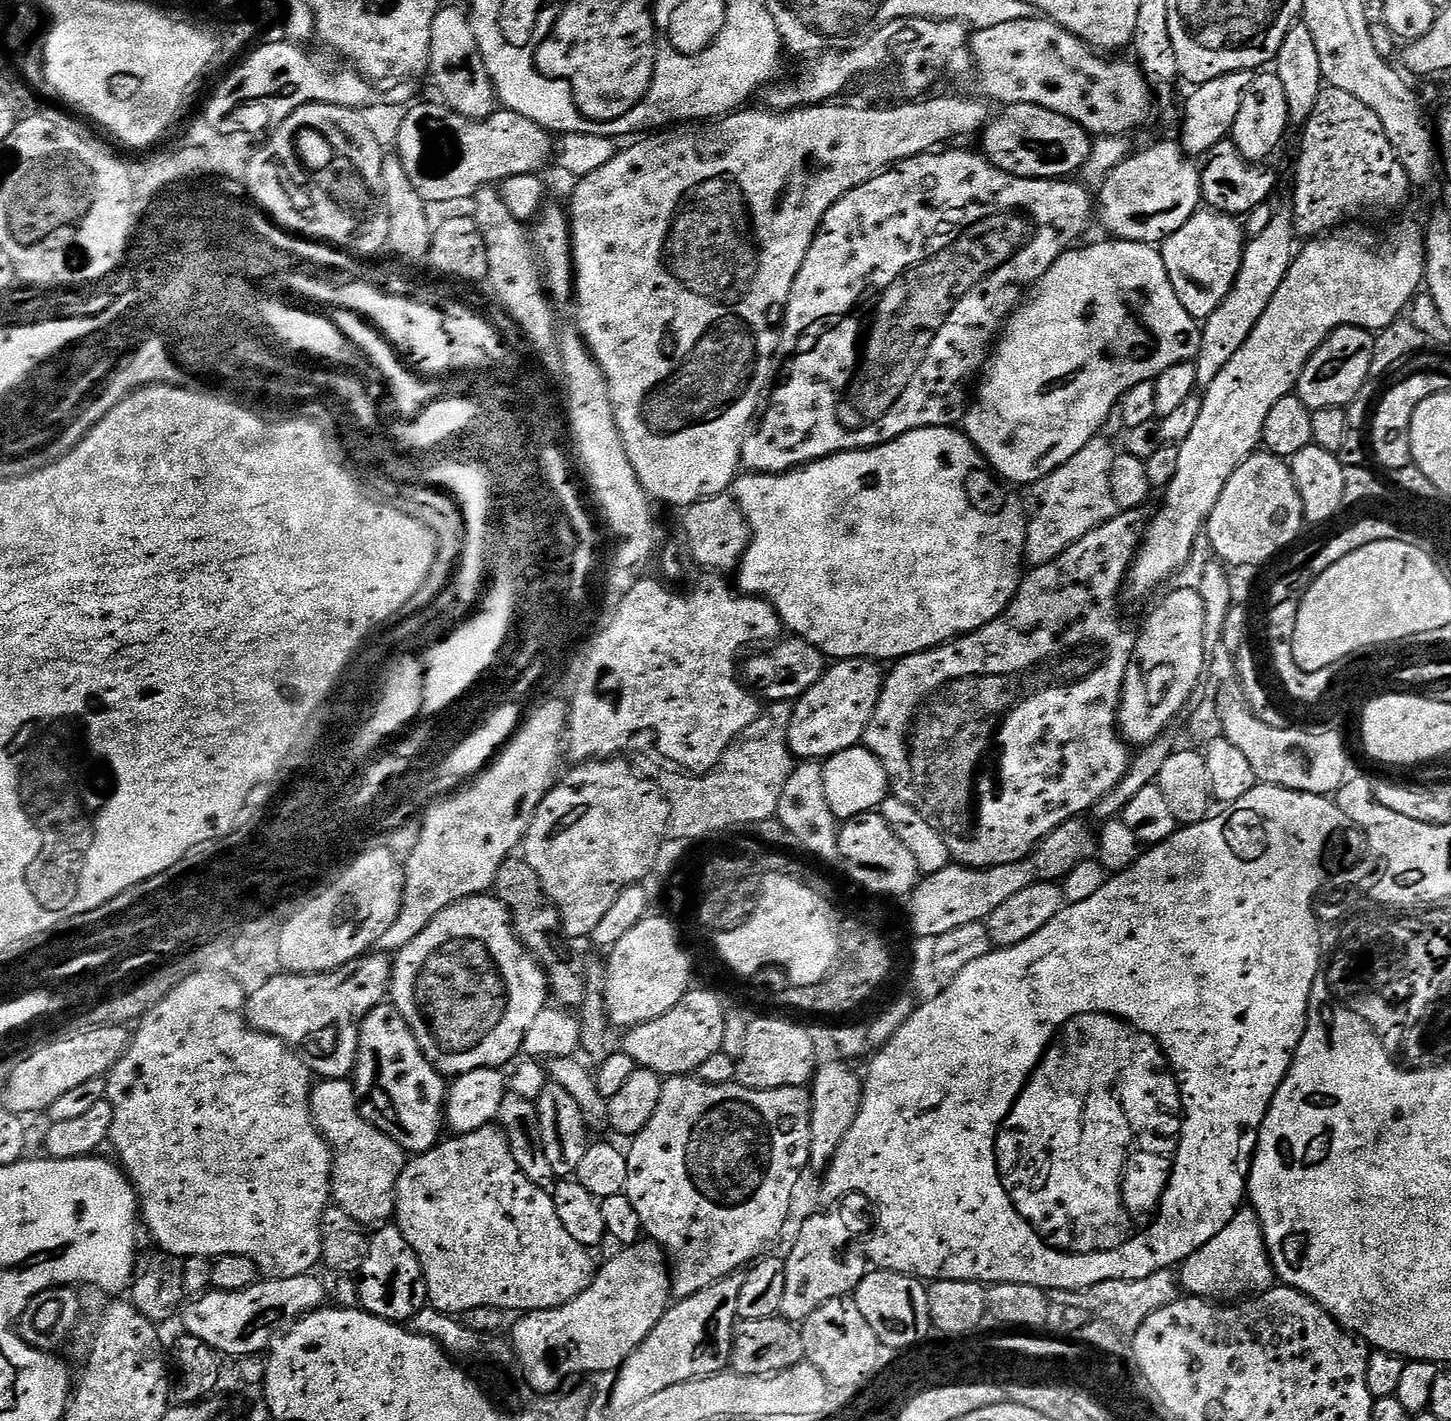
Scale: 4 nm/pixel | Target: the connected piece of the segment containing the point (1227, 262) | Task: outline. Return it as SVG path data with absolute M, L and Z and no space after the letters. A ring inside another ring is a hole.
M1197 210L1182 230L1174 230L1174 234L1159 245L1174 294L1178 294L1178 302L1186 306L1197 322L1203 322L1214 314L1230 294L1242 266L1245 245L1245 225L1237 217L1211 210Z

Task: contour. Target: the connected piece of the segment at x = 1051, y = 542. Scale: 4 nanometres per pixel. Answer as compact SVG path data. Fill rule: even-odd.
M1101 434L1086 442L1074 458L1027 489L1028 537L1024 543L1024 555L1029 565L1049 564L1051 560L1057 560L1066 549L1074 546L1074 542L1118 514L1114 490L1110 490L1110 474L1118 452L1112 449L1106 436Z

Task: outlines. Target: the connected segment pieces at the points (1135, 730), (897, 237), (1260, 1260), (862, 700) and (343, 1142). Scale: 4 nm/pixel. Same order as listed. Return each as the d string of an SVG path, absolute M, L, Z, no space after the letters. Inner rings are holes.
M1195 587L1192 588L1180 588L1177 592L1172 592L1152 613L1148 616L1148 621L1144 624L1144 629L1139 629L1136 638L1136 648L1132 652L1132 661L1130 666L1126 670L1124 675L1124 693L1120 695L1120 709L1117 712L1117 723L1121 735L1130 741L1133 745L1145 746L1149 742L1153 741L1161 731L1172 723L1172 720L1176 715L1183 709L1184 704L1190 698L1192 691L1196 688L1197 684L1201 683L1202 675L1206 671L1206 665L1204 663L1204 652L1203 652L1203 624L1206 622L1206 614L1204 613L1203 599L1200 597L1199 591Z
M956 148L956 149L954 149L954 150L953 150L953 152L940 152L940 151L944 151L944 150L933 150L933 151L931 151L931 152L923 152L923 153L922 153L922 154L921 154L921 155L920 155L920 156L912 156L912 157L911 157L911 158L910 158L910 159L908 159L908 160L902 160L902 161L900 161L900 163L898 163L898 164L894 164L894 165L892 165L892 167L891 167L891 168L889 168L889 169L888 169L888 171L887 171L887 172L879 172L879 173L878 173L878 174L877 174L877 175L876 175L876 176L875 176L875 177L874 177L874 178L870 178L870 179L869 179L869 180L867 180L867 181L866 181L866 182L862 182L862 186L858 186L858 187L857 187L857 188L855 188L855 189L854 189L854 190L850 190L850 191L849 191L849 192L848 192L848 193L846 193L846 194L845 194L845 196L844 196L844 197L843 197L843 198L842 198L842 199L840 199L840 200L839 200L839 202L837 202L837 203L836 203L836 204L835 204L835 205L834 205L834 206L830 206L830 210L826 210L826 214L825 214L825 215L824 215L824 217L823 217L823 218L822 218L822 222L821 222L821 223L820 223L820 229L818 229L818 230L817 230L817 232L816 232L816 237L815 237L815 238L813 238L813 239L812 239L812 241L811 241L811 242L810 242L810 250L806 250L806 258L805 258L805 259L804 259L804 261L803 261L803 262L802 262L802 266L801 266L801 267L800 267L800 269L799 269L799 270L798 270L798 274L797 274L797 275L796 275L796 277L795 277L795 278L794 278L794 286L793 286L793 287L792 287L792 289L791 289L791 290L790 290L790 298L789 298L789 299L788 299L788 300L787 300L787 303L786 303L786 307L785 307L785 308L784 308L784 309L783 309L783 311L785 311L785 312L784 312L784 332L783 332L783 328L782 328L782 335L781 335L781 336L780 336L780 337L779 337L779 340L778 340L778 356L779 356L779 360L778 360L778 375L777 375L777 376L776 376L776 377L775 377L775 380L774 380L774 383L773 383L773 384L772 384L772 385L771 385L771 388L770 388L770 391L769 391L769 392L768 392L768 393L767 393L767 396L766 396L766 403L765 403L765 404L764 404L764 405L763 405L763 408L762 408L762 415L761 415L761 416L760 416L760 417L759 417L759 420L758 420L758 425L759 425L759 424L760 424L760 429L758 429L758 430L757 430L757 432L756 432L756 429L755 429L755 430L752 430L752 431L749 431L749 433L748 433L748 435L747 435L747 436L745 436L745 438L744 438L744 445L743 445L743 446L742 446L742 450L741 450L741 451L740 451L740 462L741 462L741 465L743 465L743 467L744 467L744 468L745 468L745 469L747 469L747 471L748 471L748 472L749 472L749 473L753 473L753 472L769 472L769 473L770 473L770 474L778 474L778 473L779 473L779 472L791 472L791 471L792 471L792 469L793 469L793 468L803 468L803 467L804 467L804 465L806 465L806 464L812 464L812 463L813 463L813 462L814 462L814 461L815 461L815 460L821 460L821 459L822 459L822 458L826 458L826 457L827 457L827 456L833 456L833 455L834 455L834 454L838 454L838 453L839 453L839 452L859 452L859 451L860 451L860 449L862 449L862 448L876 448L876 447L877 447L877 446L879 446L879 445L880 445L880 444L888 444L888 443L890 443L890 441L892 441L892 440L896 440L896 439L897 439L897 438L898 438L898 437L899 437L899 436L901 436L901 435L902 435L902 434L906 434L906 433L907 433L907 432L913 432L913 431L914 431L914 430L915 430L915 428L950 428L950 427L953 427L953 426L956 426L956 425L959 425L959 424L960 424L960 423L961 423L961 421L963 421L963 419L964 419L964 417L965 417L965 412L967 412L967 410L968 410L968 409L969 409L969 405L970 405L970 392L969 392L969 394L968 394L968 387L970 387L970 386L971 386L971 384L972 384L972 379L974 379L974 378L975 378L975 376L977 376L977 377L979 377L979 376L980 376L980 375L981 375L981 372L982 372L982 369L983 369L983 368L984 368L984 367L985 367L985 361L986 361L986 360L987 360L987 359L988 359L988 357L989 357L989 355L990 355L990 353L991 353L991 352L992 352L992 351L993 351L993 348L994 348L994 341L995 341L995 340L996 340L996 339L997 339L997 337L999 337L999 336L1000 336L1000 335L1001 335L1001 332L1002 332L1002 329L1003 329L1003 328L1004 328L1004 326L1005 326L1005 323L1006 323L1006 321L1007 321L1007 320L1008 320L1008 318L1009 318L1009 317L1010 317L1010 315L1011 315L1011 314L1012 314L1012 313L1013 313L1013 312L1015 312L1015 311L1016 311L1016 309L1017 309L1017 307L1018 307L1018 305L1019 305L1019 304L1020 304L1020 303L1021 303L1021 301L1023 301L1023 300L1024 300L1024 299L1025 299L1025 296L1026 296L1026 291L1025 291L1025 292L1024 292L1024 288L1028 288L1028 287L1029 287L1029 288L1028 288L1028 289L1031 289L1031 288L1032 288L1032 287L1033 287L1033 286L1035 286L1035 285L1037 285L1037 284L1039 284L1039 283L1040 283L1040 280L1041 280L1041 278L1042 278L1042 277L1044 277L1044 275L1045 275L1045 274L1046 274L1046 270L1050 270L1050 266L1054 266L1054 262L1055 262L1055 261L1056 261L1056 259L1057 259L1057 258L1058 258L1058 257L1060 257L1060 256L1061 256L1061 254L1063 254L1063 252L1067 252L1067 251L1069 251L1069 249L1071 249L1071 248L1072 248L1072 247L1073 247L1073 245L1075 245L1075 244L1076 244L1076 243L1077 243L1077 241L1079 241L1079 240L1080 240L1080 239L1081 239L1081 237L1083 237L1083 234L1084 234L1084 232L1085 232L1085 231L1087 231L1087 229L1088 229L1088 228L1089 228L1089 225L1090 225L1090 224L1092 224L1092 223L1093 223L1093 220L1094 220L1094 196L1093 196L1093 193L1092 193L1092 196L1091 196L1091 194L1090 194L1090 193L1088 193L1088 192L1087 192L1087 191L1089 191L1089 189L1088 189L1088 188L1087 188L1087 187L1085 187L1085 185L1084 185L1084 184L1083 184L1083 183L1080 183L1080 182L1077 182L1077 181L1076 181L1076 180L1075 180L1075 179L1072 179L1072 178L1061 178L1061 179L1059 179L1059 180L1035 180L1035 179L1034 179L1034 178L1022 178L1022 177L1021 177L1021 176L1015 176L1015 175L1014 175L1014 174L1006 174L1006 173L1005 173L1005 172L1003 172L1003 171L1002 171L1002 170L998 170L998 169L997 169L997 168L996 168L996 167L994 167L994 165L992 165L992 164L991 164L991 163L990 163L990 162L989 162L989 161L988 161L988 158L987 158L987 156L985 156L985 155L983 155L983 154L981 154L981 153L980 153L980 152L979 152L979 151L976 151L976 152L977 152L977 153L976 153L976 152L963 152L963 150L962 150L962 149L960 149L960 148Z
M1241 1207L1222 1234L1210 1238L1206 1246L1179 1265L1178 1275L1181 1289L1187 1295L1213 1302L1236 1302L1272 1289L1277 1283L1276 1271L1272 1268L1264 1231L1254 1209Z
M838 660L806 694L795 701L788 730L788 749L797 761L815 761L857 747L878 706L885 673L875 660Z
M321 1079L312 1090L312 1120L332 1149L332 1195L335 1207L365 1226L380 1226L393 1219L396 1183L406 1153L360 1113L360 1101L351 1079ZM372 1224L372 1225L371 1225Z

